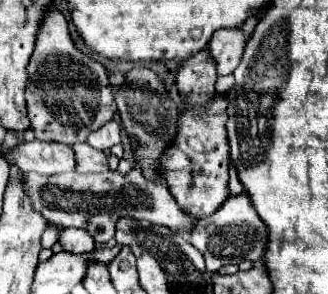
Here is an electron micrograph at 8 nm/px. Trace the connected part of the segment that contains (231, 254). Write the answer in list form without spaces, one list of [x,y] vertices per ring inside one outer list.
[[[229,196],[213,216],[201,218],[191,230],[191,244],[205,256],[207,272],[217,272],[225,264],[239,264],[241,260],[257,262],[261,260],[267,246],[267,230],[261,218],[257,216],[249,196]]]

